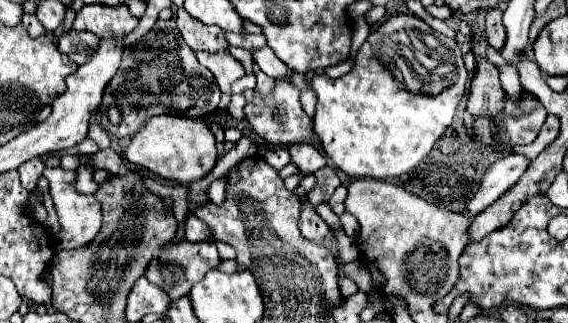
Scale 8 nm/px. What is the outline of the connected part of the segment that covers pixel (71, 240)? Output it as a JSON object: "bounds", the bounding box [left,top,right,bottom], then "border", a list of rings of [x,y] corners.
{"bounds":[43,168,102,248],"border":[[[46,168],[43,175],[50,182],[50,196],[54,200],[56,214],[60,216],[62,230],[56,238],[56,248],[78,248],[86,246],[96,238],[96,232],[102,226],[102,214],[100,214],[100,202],[92,194],[80,194],[76,192],[76,172],[57,168]]]}

